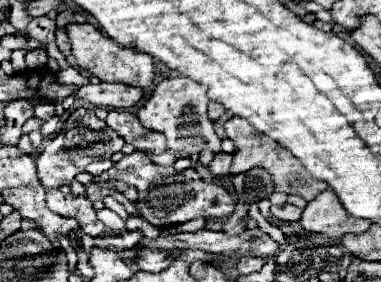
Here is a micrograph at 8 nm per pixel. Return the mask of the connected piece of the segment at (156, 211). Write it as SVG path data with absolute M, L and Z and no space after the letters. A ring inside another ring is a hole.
M132 152L132 154L124 156L108 172L100 174L94 180L94 184L90 184L86 188L86 196L92 202L102 200L106 194L112 194L126 208L128 214L138 212L142 218L146 218L156 228L182 224L182 222L188 222L192 218L226 218L234 212L234 204L236 204L224 182L220 182L220 180L206 182L202 178L188 180L188 176L174 178L172 168L164 168L164 166L158 166L158 164L150 162L144 156L144 152ZM118 180L126 182L126 184L130 184L138 190L138 196L140 196L138 204L132 204L122 192L118 192L116 188L110 188L110 182L118 182Z

